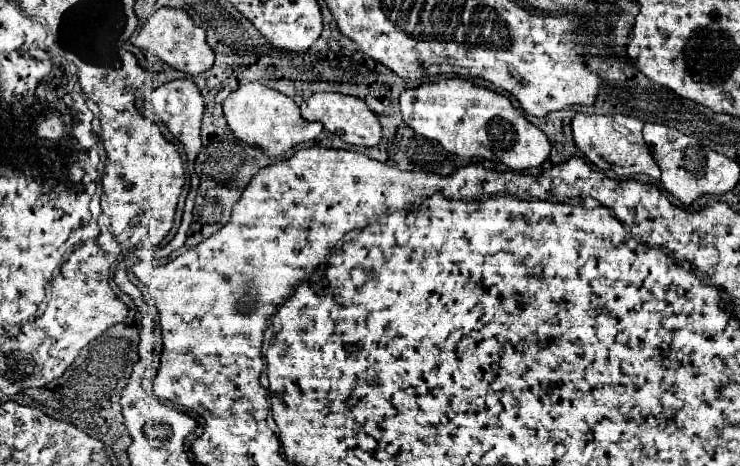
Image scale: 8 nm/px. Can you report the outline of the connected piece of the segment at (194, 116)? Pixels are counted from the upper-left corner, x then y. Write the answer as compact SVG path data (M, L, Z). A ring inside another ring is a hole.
M173 80L167 82L159 88L155 88L151 92L151 102L149 108L157 114L157 118L161 118L165 122L165 126L169 128L169 132L185 146L185 154L187 160L195 160L195 156L199 154L201 148L201 118L203 118L203 98L199 88L195 86L193 80Z

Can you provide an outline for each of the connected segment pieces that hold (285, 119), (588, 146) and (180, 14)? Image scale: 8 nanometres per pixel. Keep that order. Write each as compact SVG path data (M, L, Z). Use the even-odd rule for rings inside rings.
M259 82L243 84L235 92L231 92L223 102L223 114L231 132L239 140L247 142L249 146L261 148L267 156L281 156L297 144L315 140L323 130L323 124L301 118L299 106L289 96L271 90Z
M577 112L573 116L573 140L577 148L599 168L599 170L613 170L619 176L631 176L631 174L645 174L651 178L659 178L661 170L655 164L651 152L647 150L647 144L641 136L643 122L633 116L613 114L613 116L599 116L599 114L587 114Z
M159 8L147 22L145 26L135 32L129 42L133 46L139 46L143 50L151 50L153 54L157 54L165 64L173 66L175 70L181 70L185 74L197 76L201 72L205 72L207 68L213 66L213 50L205 40L205 30L201 26L197 26L191 16L181 10L181 8Z

